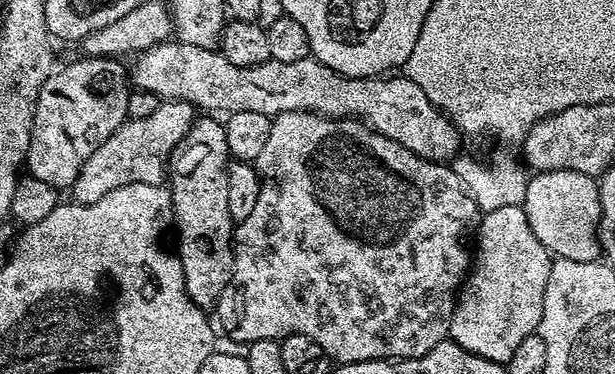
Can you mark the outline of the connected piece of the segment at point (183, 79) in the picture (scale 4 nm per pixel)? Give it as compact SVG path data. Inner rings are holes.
M177 40L161 42L160 45L153 46L151 50L139 53L137 58L138 63L135 64L134 70L132 66L128 74L131 83L137 89L152 92L163 100L191 103L202 112L217 112L222 116L236 112L264 112L273 116L284 112L307 110L313 114L329 114L336 118L357 118L380 136L388 136L388 140L396 140L404 148L408 148L408 152L427 158L429 162L446 164L459 153L460 131L458 127L432 104L428 96L424 96L420 84L416 84L405 76L349 78L320 64L312 56L291 62L271 60L259 66L237 66L217 49L195 48L193 44L184 44Z

